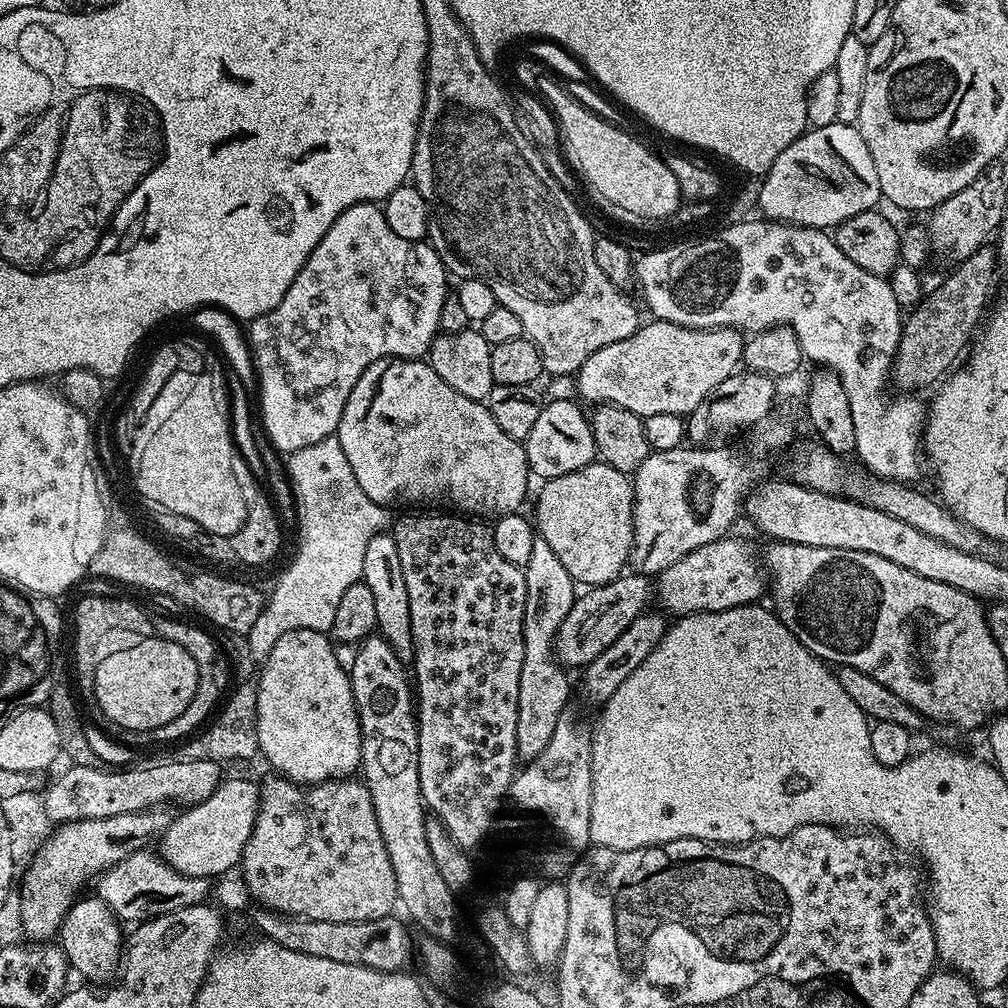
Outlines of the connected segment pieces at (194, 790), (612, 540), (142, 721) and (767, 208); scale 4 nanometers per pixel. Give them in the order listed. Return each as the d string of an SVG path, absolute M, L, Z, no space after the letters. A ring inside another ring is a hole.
M168 758L165 764L149 768L128 768L125 772L107 772L107 767L68 766L68 769L44 788L42 801L52 822L65 824L90 818L110 818L114 814L141 812L167 805L167 800L181 800L181 805L200 804L219 786L221 765L209 760L178 762Z
M593 462L582 466L582 470L562 474L562 478L550 478L539 485L541 488L536 498L536 520L534 516L535 531L539 539L544 540L550 550L554 550L558 562L566 566L566 574L570 574L577 585L608 584L619 578L629 567L634 538L632 482L633 477L629 473L614 470L614 466L603 462Z
M142 638L134 646L118 650L96 664L95 703L121 728L149 731L166 726L166 722L186 710L198 686L198 666L178 642L148 639L152 638Z
M839 122L821 128L809 127L794 142L790 142L782 154L778 154L776 161L763 173L762 181L759 211L769 220L798 224L802 228L835 229L844 220L875 209L882 200L878 170L874 170L874 158L870 158L870 150L866 150L859 128Z

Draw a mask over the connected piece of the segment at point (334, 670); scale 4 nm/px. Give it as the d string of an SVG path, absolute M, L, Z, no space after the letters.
M290 630L286 634L282 634L282 638L278 638L278 642L274 642L274 646L270 650L270 654L262 661L264 668L260 672L260 680L256 684L256 693L258 694L258 722L256 729L258 730L258 746L260 747L259 755L268 759L268 764L273 773L285 776L296 783L305 786L310 784L321 784L326 780L343 780L353 775L352 771L360 768L360 723L358 722L358 714L356 713L356 703L354 702L354 694L352 693L351 675L340 665L340 660L336 657L337 649L334 647L333 641L329 639L325 633L315 632L314 630Z

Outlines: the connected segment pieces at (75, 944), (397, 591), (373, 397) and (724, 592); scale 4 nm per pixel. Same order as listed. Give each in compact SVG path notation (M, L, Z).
M84 896L73 903L58 933L58 942L67 954L71 969L94 984L109 981L106 979L117 973L122 960L124 930L121 928L121 921L100 897Z
M387 531L377 532L366 545L366 554L362 557L362 582L370 586L374 597L379 635L388 641L400 660L415 661L416 651L410 626L410 594L406 594L406 578L402 574L402 558L398 558L398 546Z
M387 356L378 362L374 362L358 378L354 390L350 390L350 398L346 398L346 410L342 410L342 418L338 422L334 435L338 442L342 442L342 450L346 453L346 458L350 461L350 470L354 470L354 478L358 478L358 486L362 486L362 491L366 498L385 506L392 504L437 504L440 510L455 510L460 514L467 514L472 518L499 518L501 516L511 516L521 511L520 503L524 500L524 495L528 492L528 480L530 473L528 470L528 459L526 450L521 441L510 438L494 422L494 414L490 414L487 403L471 400L465 395L460 394L452 386L448 386L435 373L428 362L419 360L397 360Z
M732 539L715 540L706 546L698 546L698 550L690 550L686 558L678 558L674 566L659 573L654 588L658 600L660 596L659 607L665 613L676 612L675 615L681 617L694 612L721 612L743 604L755 604L763 592L765 595L766 580L762 575L758 552L746 541Z

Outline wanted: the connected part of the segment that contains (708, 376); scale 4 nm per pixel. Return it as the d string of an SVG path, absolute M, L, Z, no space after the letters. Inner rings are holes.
M655 318L649 321L649 324L648 321L641 323L637 332L630 334L630 338L622 338L622 342L613 342L611 346L602 346L602 350L594 350L594 354L582 362L579 372L574 376L581 401L589 400L592 406L617 404L622 406L622 410L630 410L641 418L650 414L687 417L721 382L726 382L726 378L730 378L741 367L746 340L737 329L687 328Z

